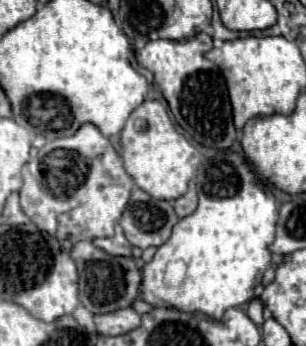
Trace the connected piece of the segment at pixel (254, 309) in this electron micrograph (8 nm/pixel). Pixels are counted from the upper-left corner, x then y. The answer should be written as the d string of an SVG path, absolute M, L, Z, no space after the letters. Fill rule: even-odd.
M253 297L249 301L249 309L247 309L247 315L253 323L257 325L263 325L263 301L259 297Z

